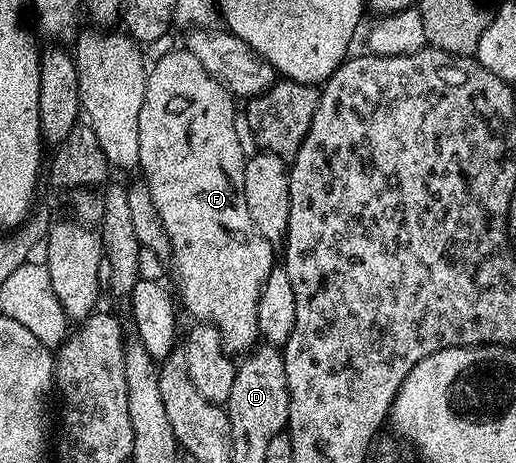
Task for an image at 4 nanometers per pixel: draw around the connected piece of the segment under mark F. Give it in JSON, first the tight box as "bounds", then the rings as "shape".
{"bounds":[138,48,277,356],"shape":[[[174,48],[167,55],[155,60],[150,69],[147,70],[145,100],[141,104],[141,112],[139,113],[138,169],[143,170],[144,176],[147,177],[145,179],[146,188],[151,194],[151,199],[157,208],[159,219],[171,245],[169,257],[171,257],[172,264],[175,265],[175,282],[179,285],[177,298],[182,309],[184,306],[195,317],[196,323],[214,326],[219,331],[219,339],[223,342],[223,348],[228,355],[236,356],[235,354],[239,354],[238,356],[243,356],[260,341],[259,297],[263,294],[267,285],[267,278],[276,265],[277,254],[273,247],[256,232],[253,220],[249,216],[249,208],[245,204],[245,168],[243,167],[245,153],[243,154],[243,146],[239,143],[239,130],[235,127],[235,105],[237,105],[236,99],[227,93],[225,87],[212,74],[205,72],[201,60],[197,60],[197,56],[193,56],[190,50]]]}

